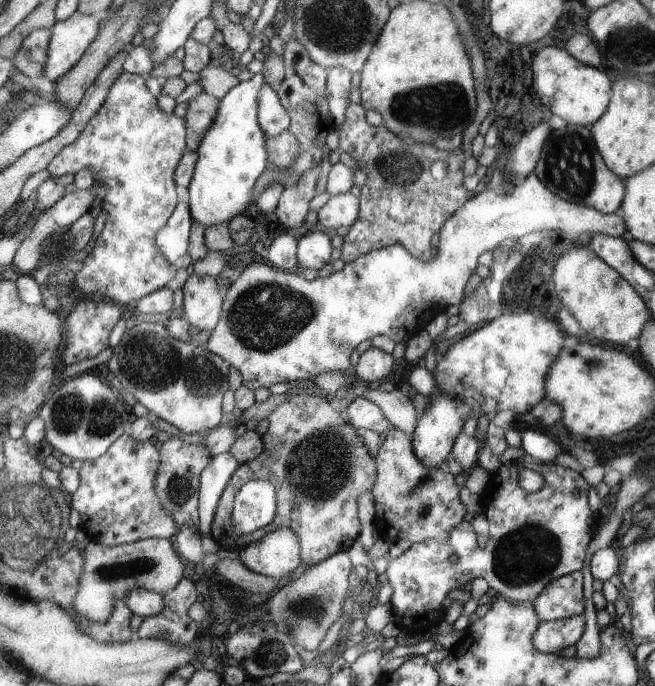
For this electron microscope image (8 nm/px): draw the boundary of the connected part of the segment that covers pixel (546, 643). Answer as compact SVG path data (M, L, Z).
M584 614L552 621L541 620L533 636L535 649L542 653L559 654L564 648L578 643L583 638L585 630Z

